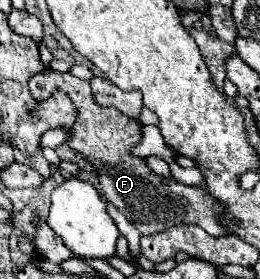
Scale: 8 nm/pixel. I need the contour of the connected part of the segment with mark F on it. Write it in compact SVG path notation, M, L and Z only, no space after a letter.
M45 70L29 80L29 90L35 100L51 98L55 90L65 92L77 110L77 120L69 130L67 144L77 154L83 154L85 160L95 168L99 176L101 194L107 202L111 202L125 218L135 224L135 228L149 236L155 232L163 232L167 228L173 228L175 224L197 224L211 236L227 236L225 228L219 226L221 218L221 204L215 202L203 188L199 186L187 186L183 182L177 182L173 176L157 176L147 168L145 158L137 158L131 154L131 148L141 142L141 126L137 120L129 118L115 108L101 108L95 104L91 96L91 88L87 80L71 78L69 72L53 72Z

